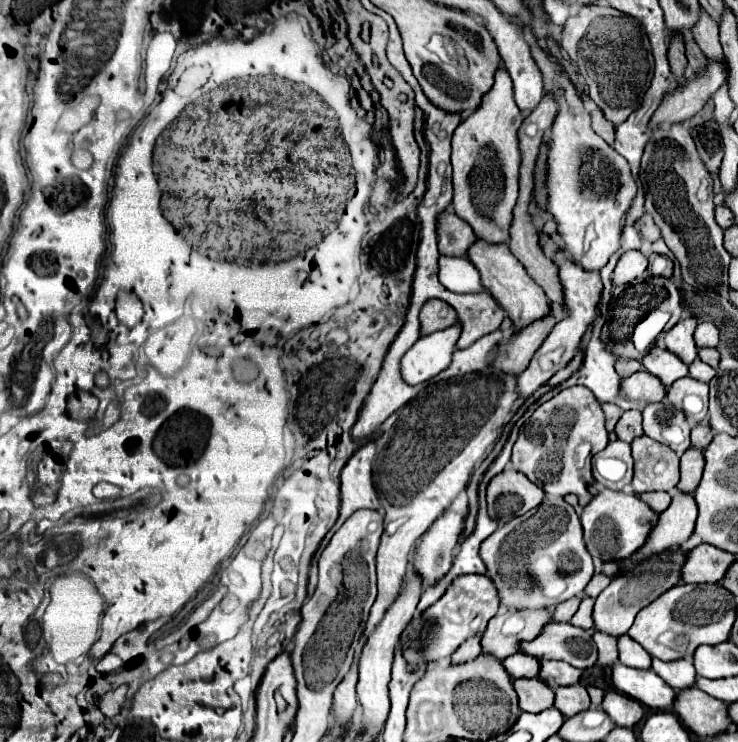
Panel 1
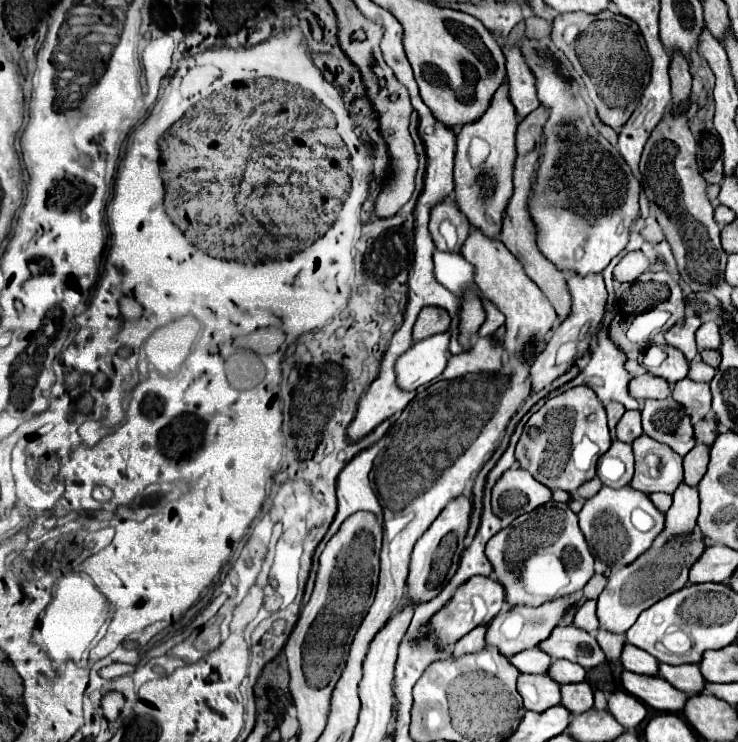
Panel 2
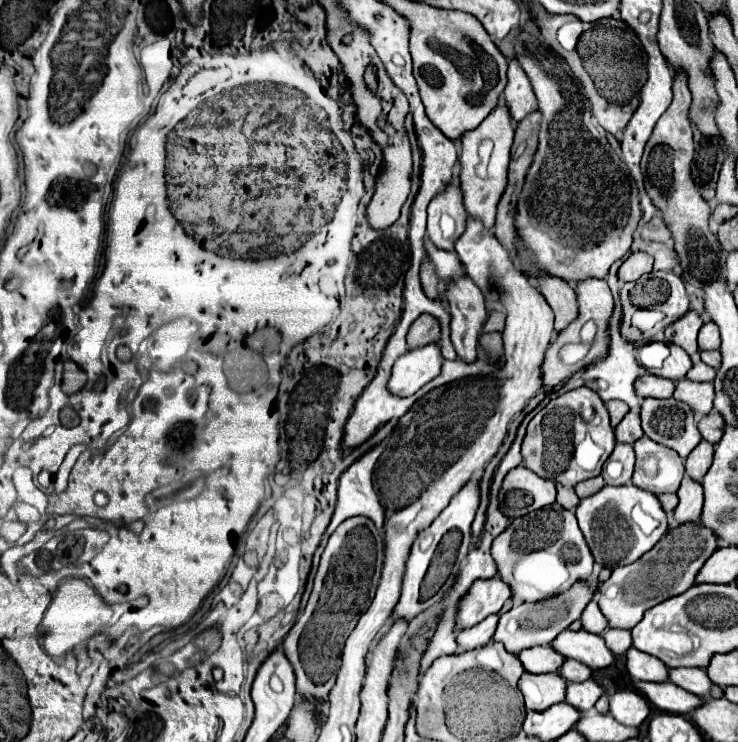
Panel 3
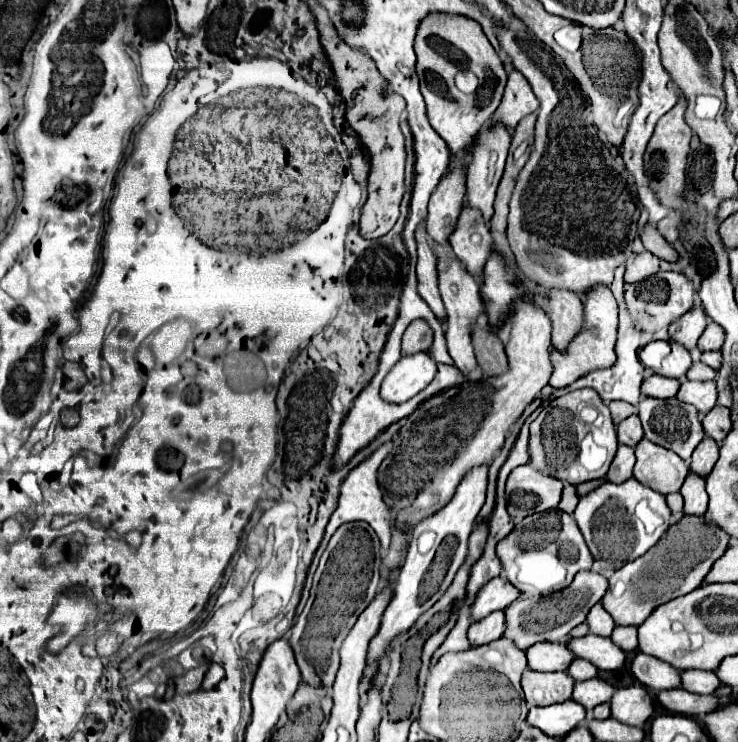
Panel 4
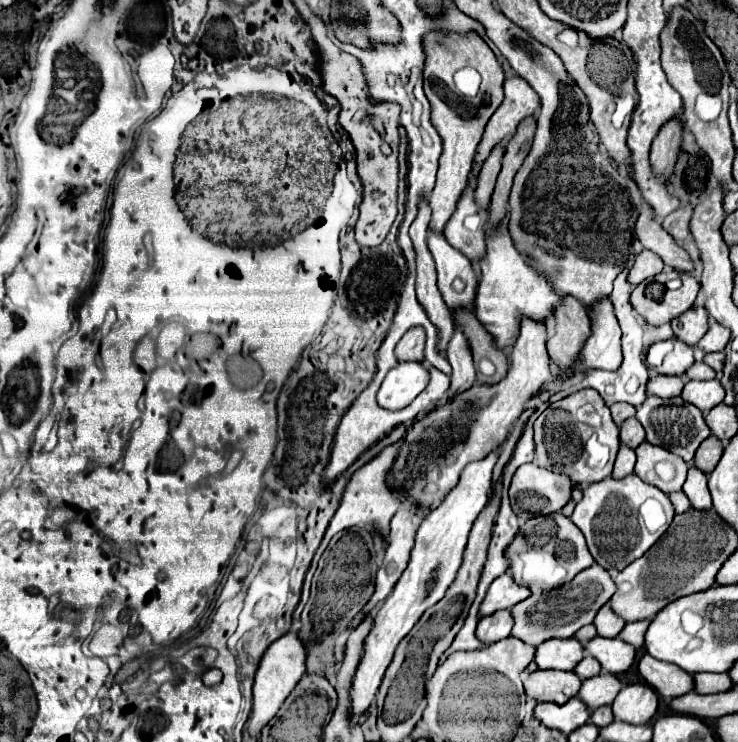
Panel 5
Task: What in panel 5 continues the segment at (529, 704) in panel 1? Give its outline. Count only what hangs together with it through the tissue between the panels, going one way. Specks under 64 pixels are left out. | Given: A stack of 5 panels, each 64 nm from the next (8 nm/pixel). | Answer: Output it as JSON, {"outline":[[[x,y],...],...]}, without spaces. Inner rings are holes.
{"outline":[[[536,670],[524,676],[524,690],[532,702],[564,704],[578,694],[580,678],[574,672]]]}

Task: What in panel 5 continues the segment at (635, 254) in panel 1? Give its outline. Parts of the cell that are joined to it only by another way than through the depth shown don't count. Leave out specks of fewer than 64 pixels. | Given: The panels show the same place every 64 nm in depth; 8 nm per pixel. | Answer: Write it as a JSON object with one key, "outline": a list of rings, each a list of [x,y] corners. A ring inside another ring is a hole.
{"outline":[[[642,250],[636,260],[634,260],[634,266],[630,268],[630,274],[628,274],[628,282],[630,284],[640,284],[642,280],[646,278],[652,278],[656,274],[660,274],[664,268],[664,262],[660,260],[660,256],[652,254],[650,250]]]}

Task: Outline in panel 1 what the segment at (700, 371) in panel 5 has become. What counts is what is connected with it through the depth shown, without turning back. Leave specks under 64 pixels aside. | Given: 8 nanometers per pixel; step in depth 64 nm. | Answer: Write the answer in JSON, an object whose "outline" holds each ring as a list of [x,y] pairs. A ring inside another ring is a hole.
{"outline":[[[696,358],[690,364],[690,368],[688,368],[688,376],[694,378],[694,380],[698,380],[698,382],[710,382],[714,378],[714,374],[716,374],[714,368],[708,366],[708,364],[704,364],[700,358]]]}

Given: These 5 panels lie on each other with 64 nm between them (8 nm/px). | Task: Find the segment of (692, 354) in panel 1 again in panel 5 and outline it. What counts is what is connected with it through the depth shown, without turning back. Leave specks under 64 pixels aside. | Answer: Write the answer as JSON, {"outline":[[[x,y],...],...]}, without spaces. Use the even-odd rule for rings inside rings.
{"outline":[[[692,306],[688,312],[680,314],[678,318],[672,320],[672,330],[674,336],[688,346],[696,346],[698,340],[706,334],[708,330],[708,312],[702,306]]]}

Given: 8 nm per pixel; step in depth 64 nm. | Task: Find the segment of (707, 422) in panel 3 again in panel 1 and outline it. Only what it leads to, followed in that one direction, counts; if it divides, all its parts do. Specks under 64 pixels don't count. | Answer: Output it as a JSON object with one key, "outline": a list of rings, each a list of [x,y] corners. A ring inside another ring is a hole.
{"outline":[[[698,424],[696,428],[692,428],[692,434],[690,434],[690,440],[692,440],[692,448],[700,448],[704,450],[714,438],[714,432],[712,428],[708,428],[708,424]]]}

